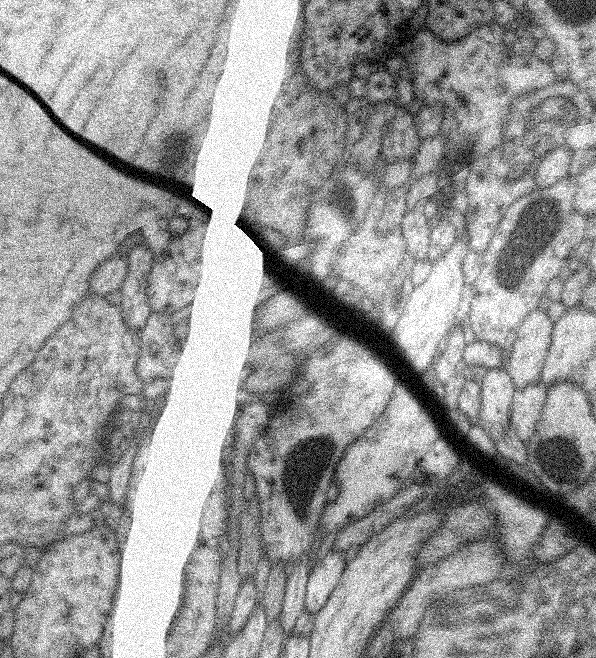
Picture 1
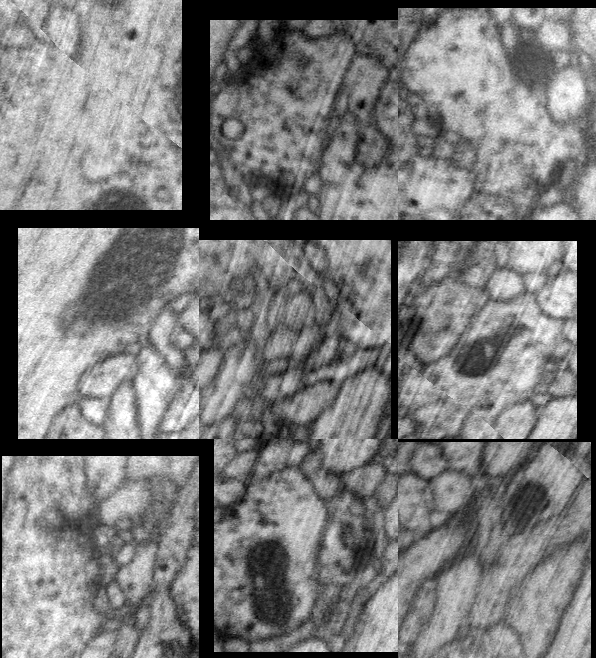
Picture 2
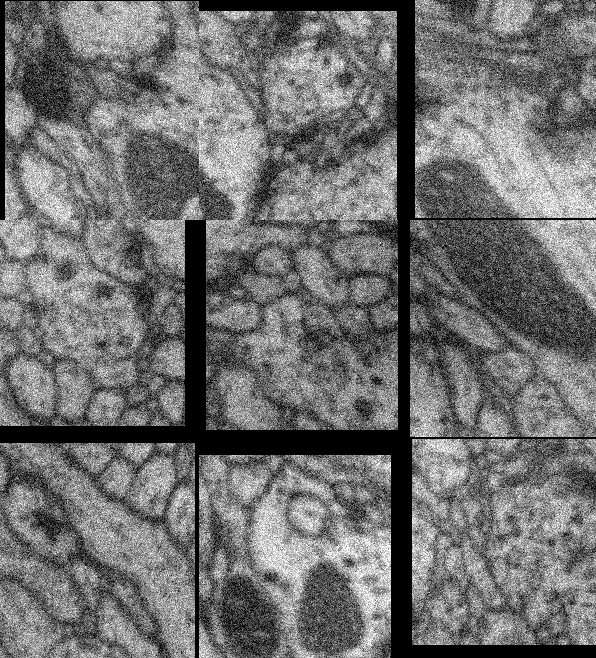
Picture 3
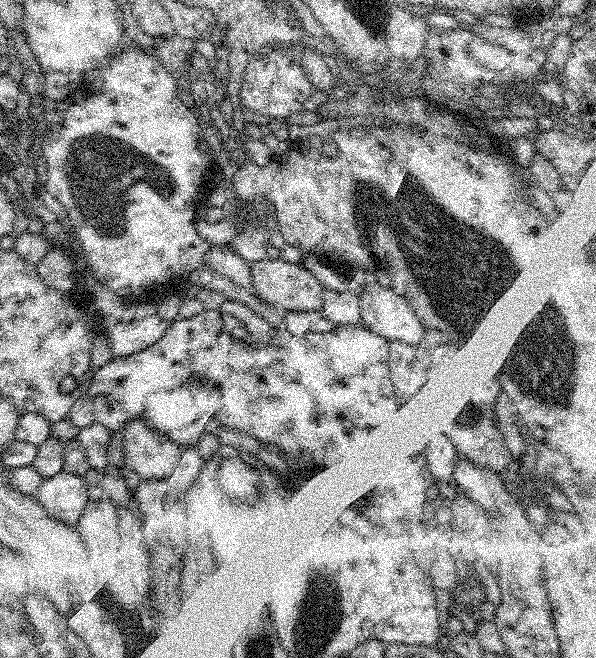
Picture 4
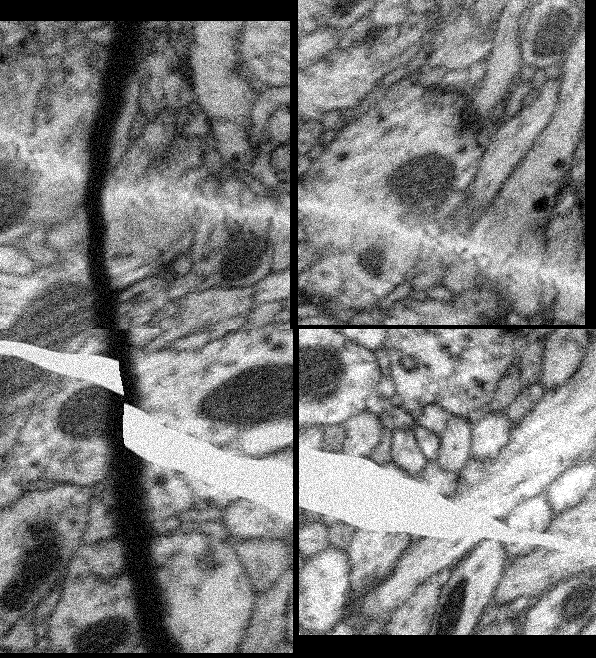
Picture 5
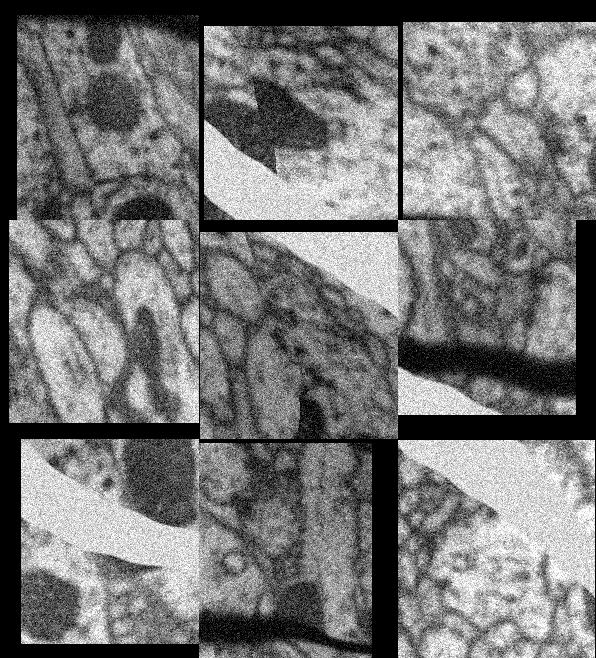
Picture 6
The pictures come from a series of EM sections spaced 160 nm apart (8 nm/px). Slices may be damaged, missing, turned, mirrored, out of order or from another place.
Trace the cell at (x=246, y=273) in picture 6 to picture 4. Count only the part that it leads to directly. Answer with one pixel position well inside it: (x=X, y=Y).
(x=153, y=455)

